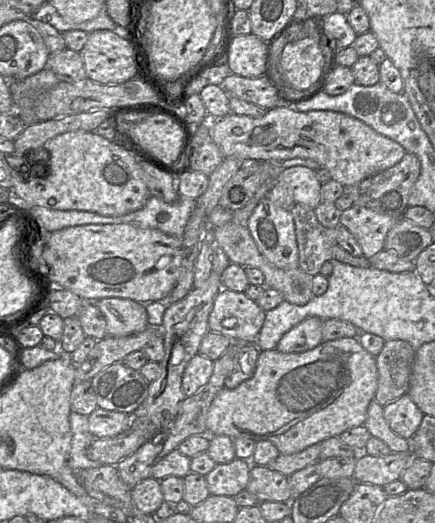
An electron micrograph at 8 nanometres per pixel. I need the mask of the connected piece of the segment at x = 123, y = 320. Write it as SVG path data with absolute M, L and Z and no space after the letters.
M109 297L95 303L105 317L109 337L129 336L149 326L145 306L137 301Z

